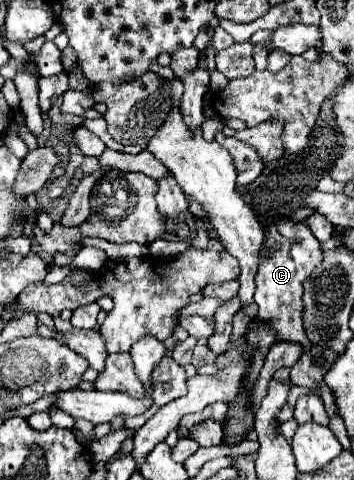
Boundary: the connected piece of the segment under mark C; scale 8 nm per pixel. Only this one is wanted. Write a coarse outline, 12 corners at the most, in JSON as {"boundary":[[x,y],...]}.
{"boundary":[[307,224],[265,226],[257,318],[311,348],[303,282],[323,262]]}

